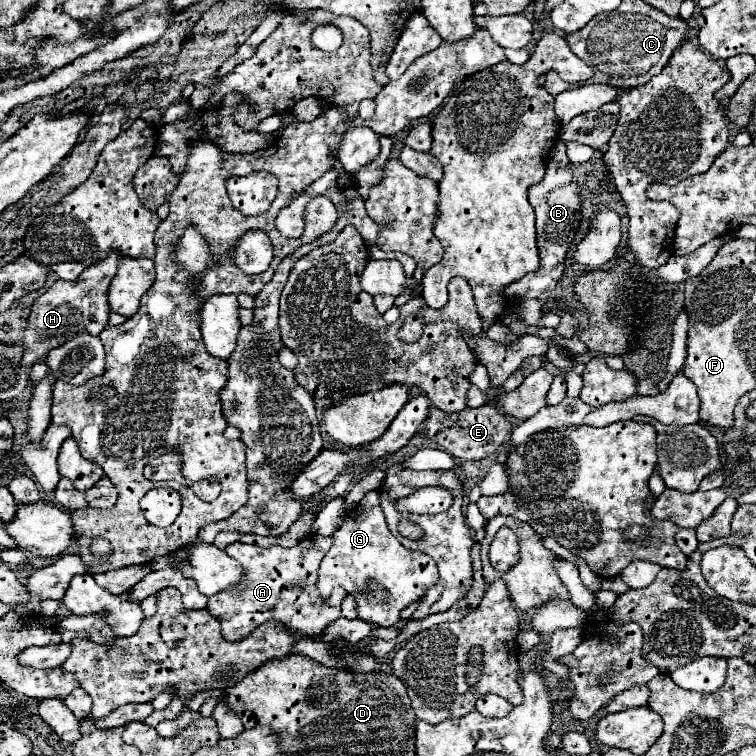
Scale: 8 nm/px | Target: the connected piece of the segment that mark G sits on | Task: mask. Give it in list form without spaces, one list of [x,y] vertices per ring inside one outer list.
[[[368,492],[360,500],[354,516],[356,518],[344,518],[344,524],[334,532],[334,546],[330,548],[330,552],[324,556],[324,560],[320,564],[316,588],[322,598],[328,598],[330,590],[341,586],[358,600],[358,618],[360,620],[390,628],[400,622],[400,612],[406,606],[410,606],[412,602],[416,602],[420,596],[424,596],[424,592],[438,580],[438,568],[436,568],[434,560],[430,560],[430,556],[426,556],[422,552],[406,550],[396,540],[396,536],[390,534],[386,520],[384,520],[382,506],[380,506],[380,492]]]

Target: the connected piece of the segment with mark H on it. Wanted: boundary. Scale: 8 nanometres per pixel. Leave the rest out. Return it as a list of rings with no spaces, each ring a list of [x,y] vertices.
[[[112,252],[106,260],[86,268],[74,284],[58,280],[50,288],[44,290],[44,294],[32,306],[32,312],[28,318],[28,328],[24,332],[26,352],[22,358],[22,366],[30,366],[38,360],[44,360],[52,348],[62,346],[78,330],[86,330],[92,336],[98,336],[106,328],[108,318],[110,318],[108,286],[116,270],[118,270],[118,252]]]

